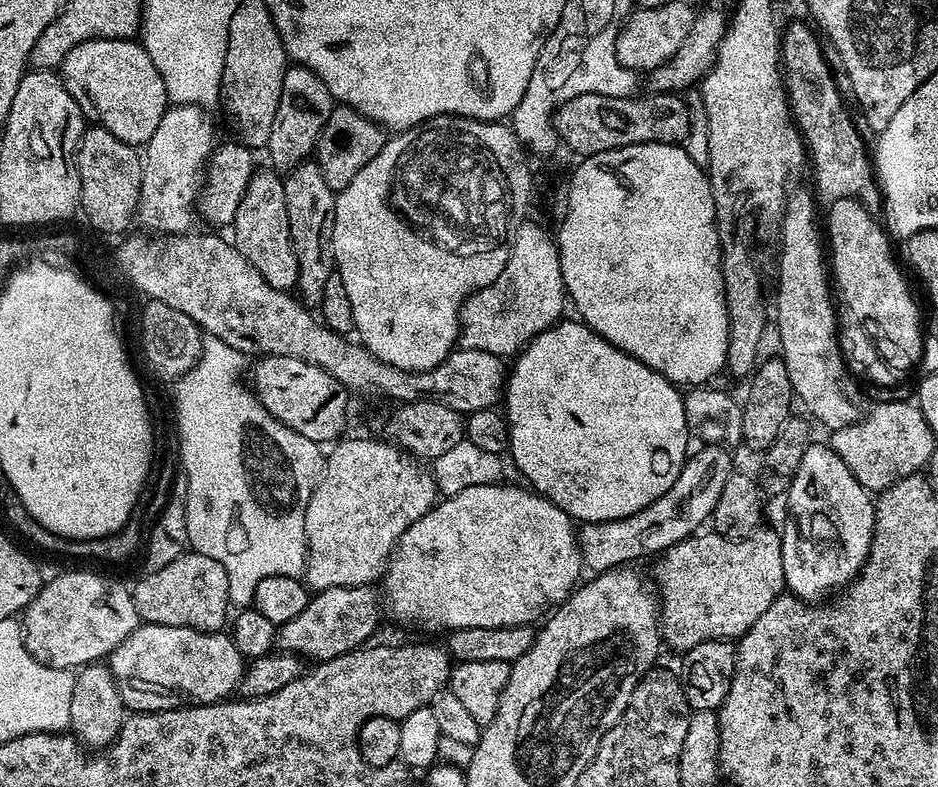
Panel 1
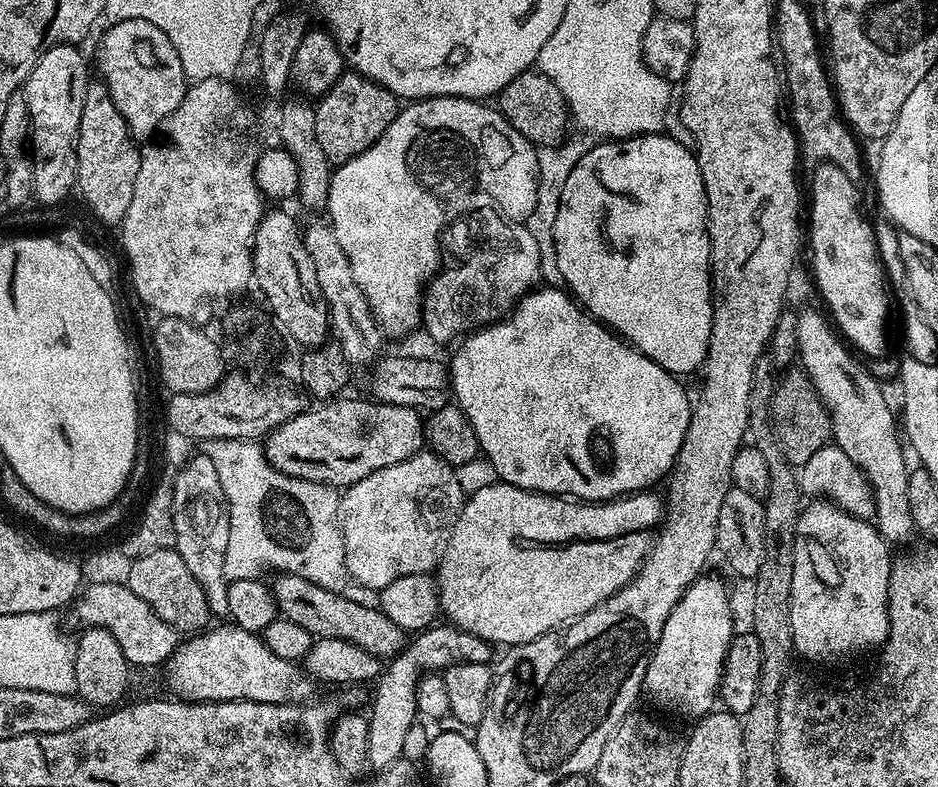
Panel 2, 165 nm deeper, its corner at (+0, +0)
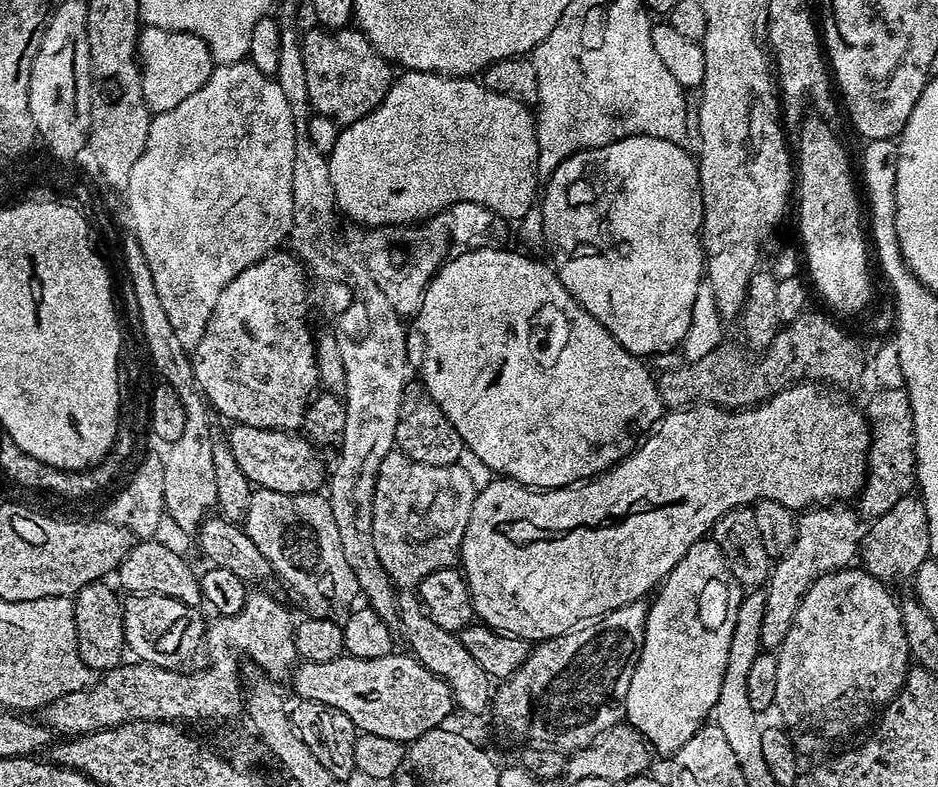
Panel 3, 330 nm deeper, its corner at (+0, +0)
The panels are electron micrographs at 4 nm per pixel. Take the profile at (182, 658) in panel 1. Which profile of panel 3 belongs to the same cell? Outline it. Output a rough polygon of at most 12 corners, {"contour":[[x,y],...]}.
{"contour":[[410,654],[305,660],[301,701],[405,742],[454,712]]}

